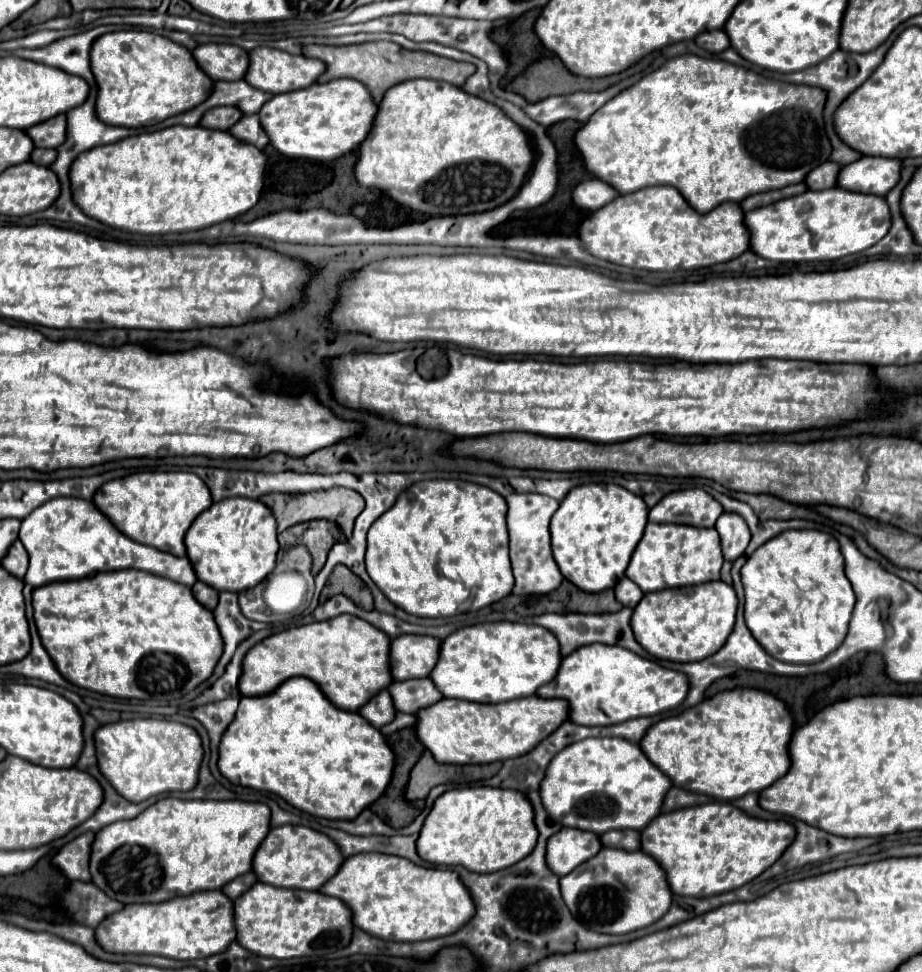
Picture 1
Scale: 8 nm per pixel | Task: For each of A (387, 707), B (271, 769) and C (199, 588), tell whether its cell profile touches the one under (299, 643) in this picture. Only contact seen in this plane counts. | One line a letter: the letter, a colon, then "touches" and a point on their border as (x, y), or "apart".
A: touches (371, 697)
B: touches (312, 681)
C: apart

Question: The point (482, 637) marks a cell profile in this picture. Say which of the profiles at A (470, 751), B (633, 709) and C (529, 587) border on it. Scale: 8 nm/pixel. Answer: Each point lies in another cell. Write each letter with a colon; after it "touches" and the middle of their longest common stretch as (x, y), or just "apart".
A: touches (486, 702)
B: touches (551, 679)
C: apart

